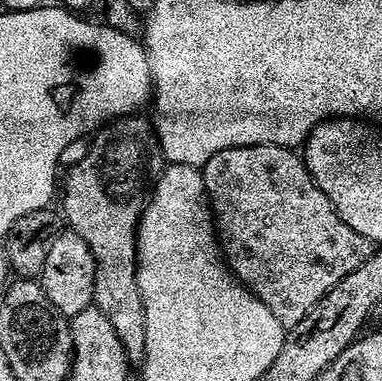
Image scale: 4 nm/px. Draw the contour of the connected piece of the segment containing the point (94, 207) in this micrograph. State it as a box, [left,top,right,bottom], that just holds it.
[60,114,164,362]

